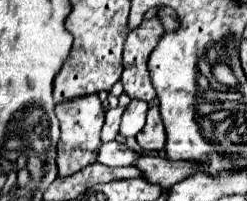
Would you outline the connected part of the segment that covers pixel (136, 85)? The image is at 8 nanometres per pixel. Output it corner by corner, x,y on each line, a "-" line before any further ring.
158,17
142,21
134,31
130,31
124,47
124,73
122,85
130,99
142,99
150,103
156,91
150,83
148,57
164,35
164,27

